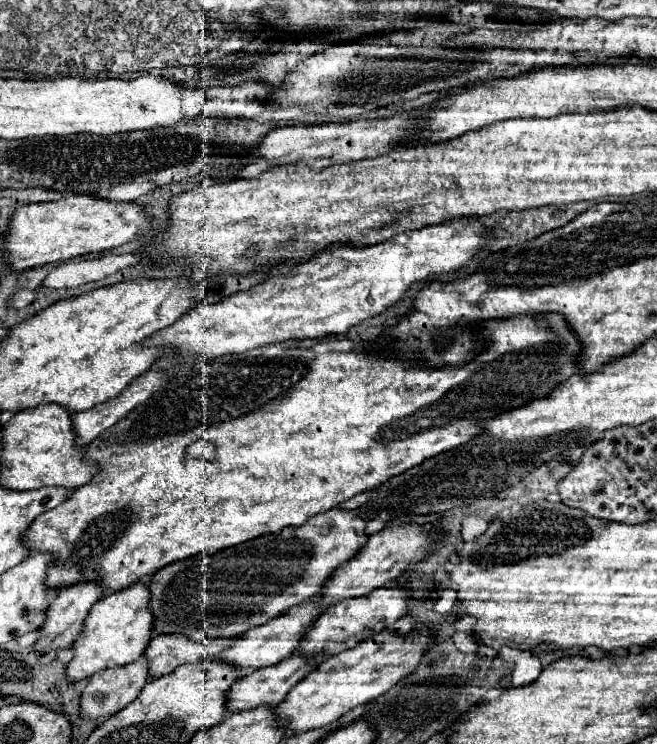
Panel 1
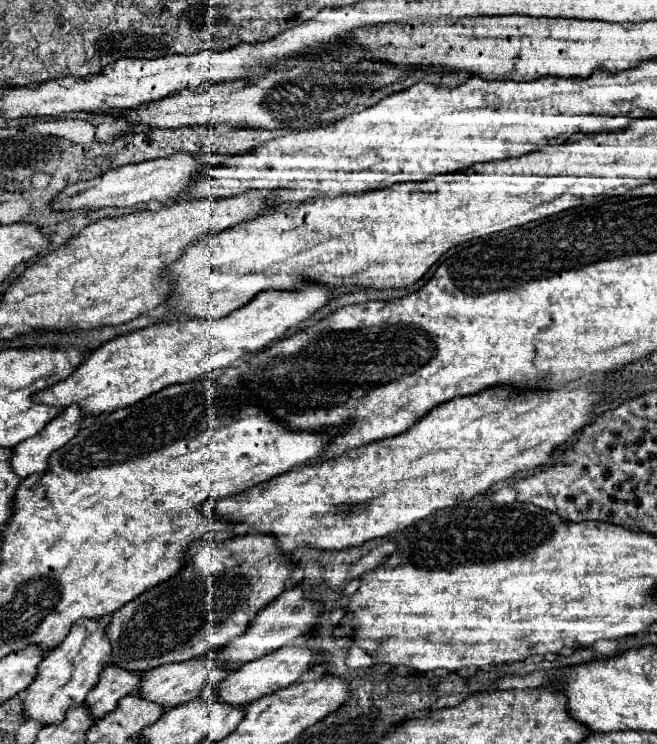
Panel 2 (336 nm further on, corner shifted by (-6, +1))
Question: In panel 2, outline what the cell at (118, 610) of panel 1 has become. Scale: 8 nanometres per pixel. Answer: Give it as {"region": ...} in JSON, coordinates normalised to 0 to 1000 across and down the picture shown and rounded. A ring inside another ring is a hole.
{"region":[[[117,833],[99,860],[75,874],[65,890],[56,898],[53,914],[32,930],[35,941],[35,962],[53,970],[87,973],[99,965],[99,957],[108,949],[126,946],[132,930],[148,919],[154,901],[163,895],[169,884],[169,868],[160,855],[160,847],[151,844],[148,833]]]}

